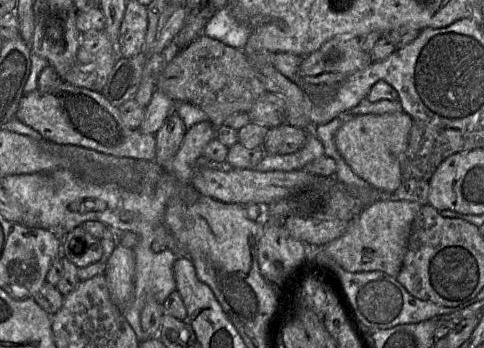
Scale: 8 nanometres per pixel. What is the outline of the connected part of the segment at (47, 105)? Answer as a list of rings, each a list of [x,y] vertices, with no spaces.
[[[67,81],[49,90],[41,92],[38,89],[23,95],[16,113],[16,118],[41,134],[52,143],[59,145],[74,145],[118,158],[132,158],[136,160],[152,161],[156,155],[156,138],[154,134],[145,134],[140,129],[130,129],[123,122],[119,109],[110,104],[102,92],[74,86]]]

